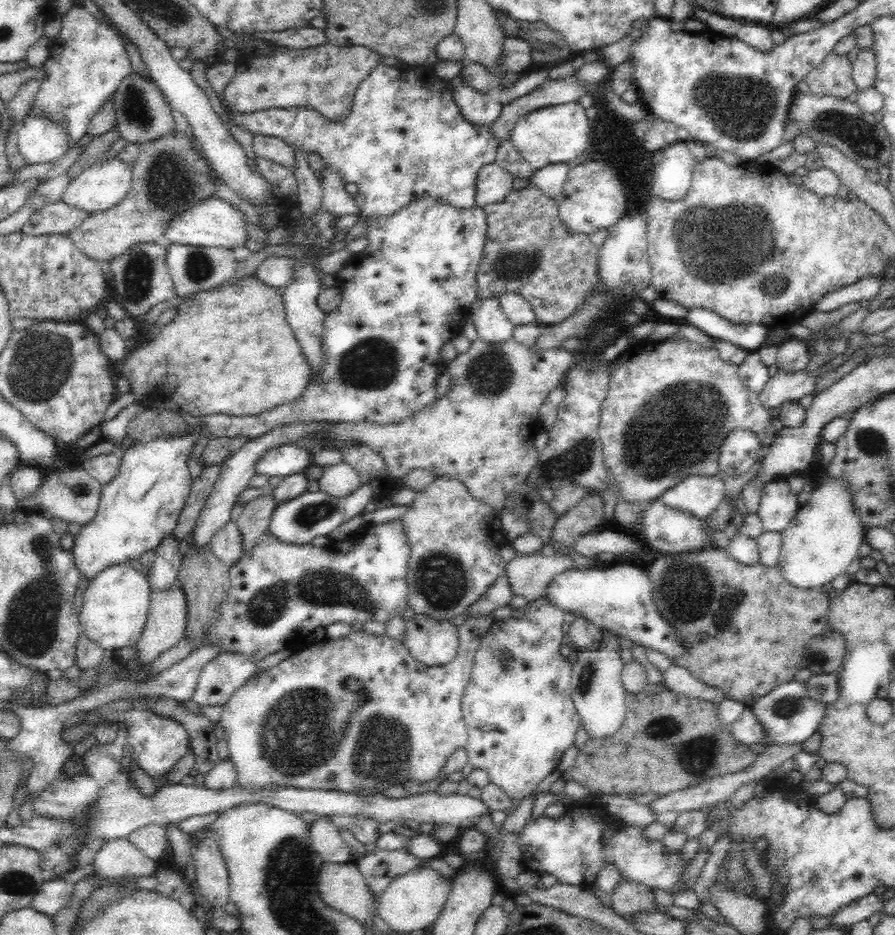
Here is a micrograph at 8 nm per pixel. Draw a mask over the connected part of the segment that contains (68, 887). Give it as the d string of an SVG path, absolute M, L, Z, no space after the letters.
M62 879L46 880L34 896L31 907L36 912L53 916L58 910L62 910L62 907L71 898L75 890L74 885L74 883Z

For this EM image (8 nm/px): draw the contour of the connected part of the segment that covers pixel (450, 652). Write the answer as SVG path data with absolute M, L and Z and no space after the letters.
M416 614L406 622L403 640L408 652L425 665L443 665L451 660L459 647L458 627L452 620L433 620Z

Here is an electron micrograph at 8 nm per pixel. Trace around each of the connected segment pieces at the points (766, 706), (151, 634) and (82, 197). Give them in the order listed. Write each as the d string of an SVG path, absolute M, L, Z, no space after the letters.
M793 679L775 686L768 694L757 698L748 707L763 728L765 734L763 743L766 745L803 744L817 732L825 711L824 703L812 700L806 694L805 683Z
M176 582L164 590L151 591L148 619L141 636L134 644L138 649L140 663L144 663L144 665L152 664L161 652L167 651L178 644L178 641L184 637L187 615L186 597L184 597L184 589L182 589L180 582Z
M118 154L106 162L92 164L77 178L69 181L61 201L84 212L90 212L90 214L116 206L128 194L132 182L131 163L119 159L117 156Z

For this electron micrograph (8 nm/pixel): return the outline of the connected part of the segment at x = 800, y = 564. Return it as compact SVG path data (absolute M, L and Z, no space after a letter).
M819 467L814 470L820 476L814 483L810 498L781 532L781 551L777 564L782 576L800 589L821 588L831 583L854 562L858 547L865 542L866 528L853 507L848 485L844 481L830 479Z

